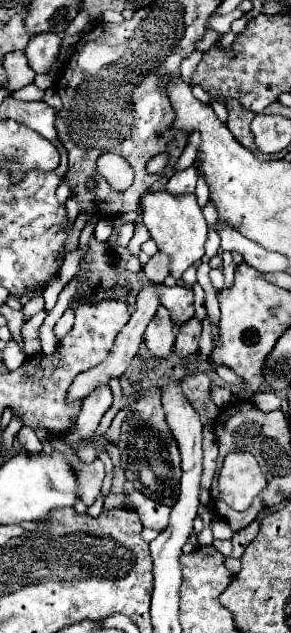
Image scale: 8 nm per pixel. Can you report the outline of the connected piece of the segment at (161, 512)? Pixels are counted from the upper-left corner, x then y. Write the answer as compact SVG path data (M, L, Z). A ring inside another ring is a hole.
M131 491L131 493L129 493L129 499L131 499L129 505L131 505L133 511L141 517L143 527L155 529L155 531L163 531L163 529L167 527L169 513L171 513L169 507L159 505L159 503L147 499L147 497L141 495L139 491Z

